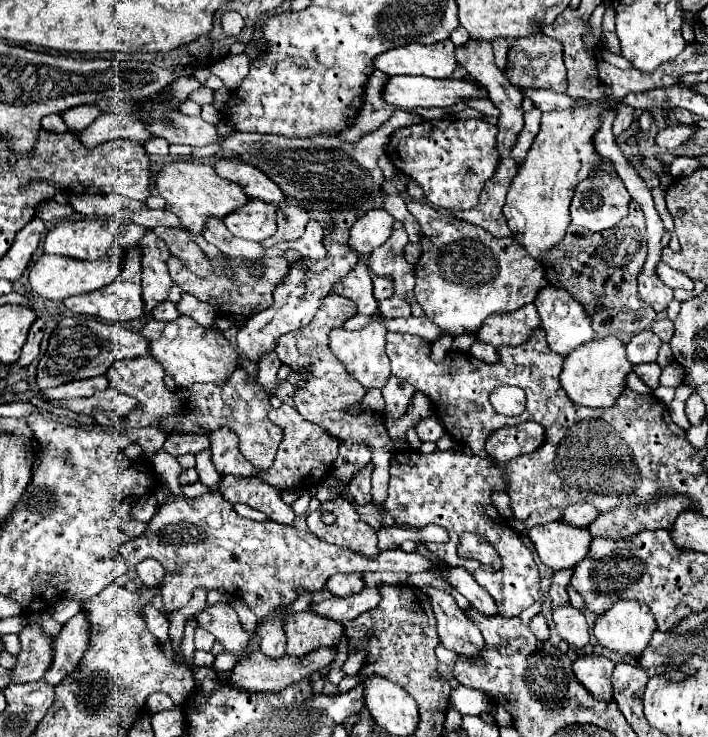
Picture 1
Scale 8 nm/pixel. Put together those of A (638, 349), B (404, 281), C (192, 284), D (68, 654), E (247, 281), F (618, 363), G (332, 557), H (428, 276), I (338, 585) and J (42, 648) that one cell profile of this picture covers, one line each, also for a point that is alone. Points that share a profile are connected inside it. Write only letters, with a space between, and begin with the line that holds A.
A
B
C E
D
F
G
H
I
J

